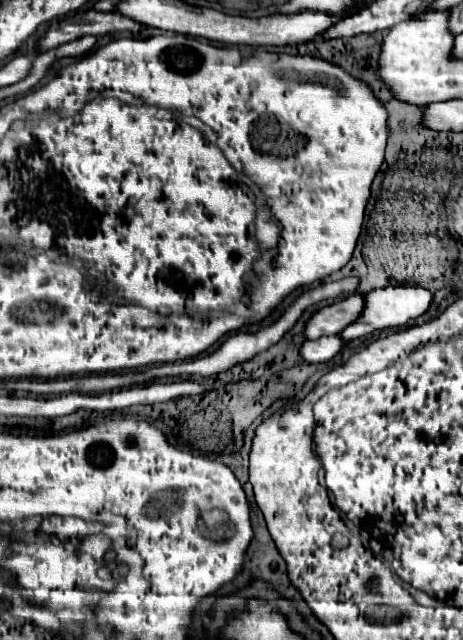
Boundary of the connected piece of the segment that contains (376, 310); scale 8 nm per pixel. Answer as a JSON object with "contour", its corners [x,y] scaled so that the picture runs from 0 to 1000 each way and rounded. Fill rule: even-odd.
{"contour":[[[840,447],[840,450],[801,453],[784,466],[788,466],[788,484],[780,488],[780,494],[767,503],[758,503],[745,516],[737,516],[737,528],[745,528],[745,531],[780,528],[788,522],[801,522],[801,519],[827,516],[827,513],[875,509],[883,500],[909,494],[927,481],[935,463],[918,450],[896,450],[896,447]]]}

